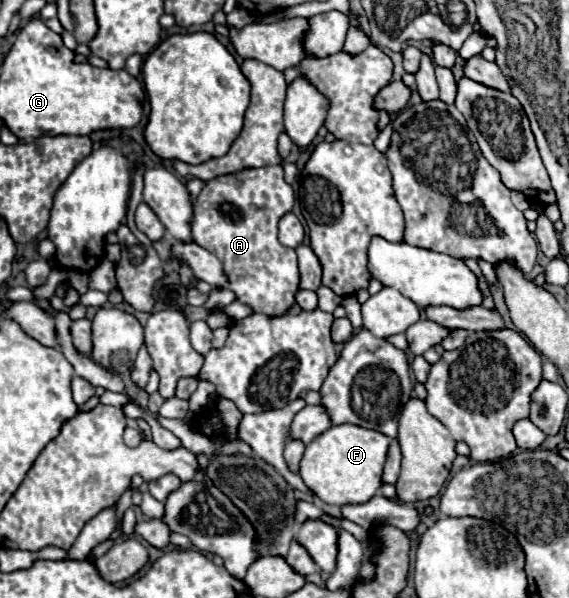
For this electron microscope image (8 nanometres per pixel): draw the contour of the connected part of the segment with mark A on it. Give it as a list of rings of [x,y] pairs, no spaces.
[[[259,167],[259,169],[243,169],[239,173],[221,175],[207,181],[193,205],[193,221],[191,221],[191,237],[197,245],[211,251],[221,263],[223,273],[227,277],[227,289],[231,289],[239,303],[249,305],[255,313],[265,313],[267,317],[283,317],[293,305],[295,295],[299,291],[301,277],[297,273],[297,253],[279,243],[277,223],[279,219],[293,209],[295,195],[291,185],[283,179],[283,167]]]

